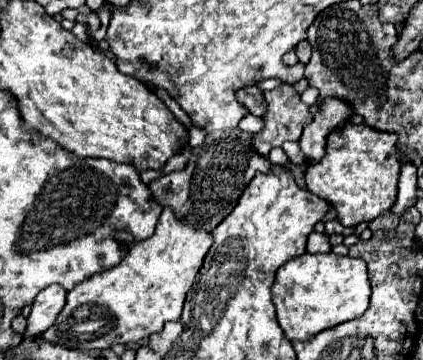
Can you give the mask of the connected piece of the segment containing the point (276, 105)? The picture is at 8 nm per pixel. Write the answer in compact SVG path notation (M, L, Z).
M288 83L264 91L262 97L266 103L266 113L262 117L264 129L254 135L254 149L268 157L272 147L278 147L284 141L298 141L304 125L312 121L312 113Z

